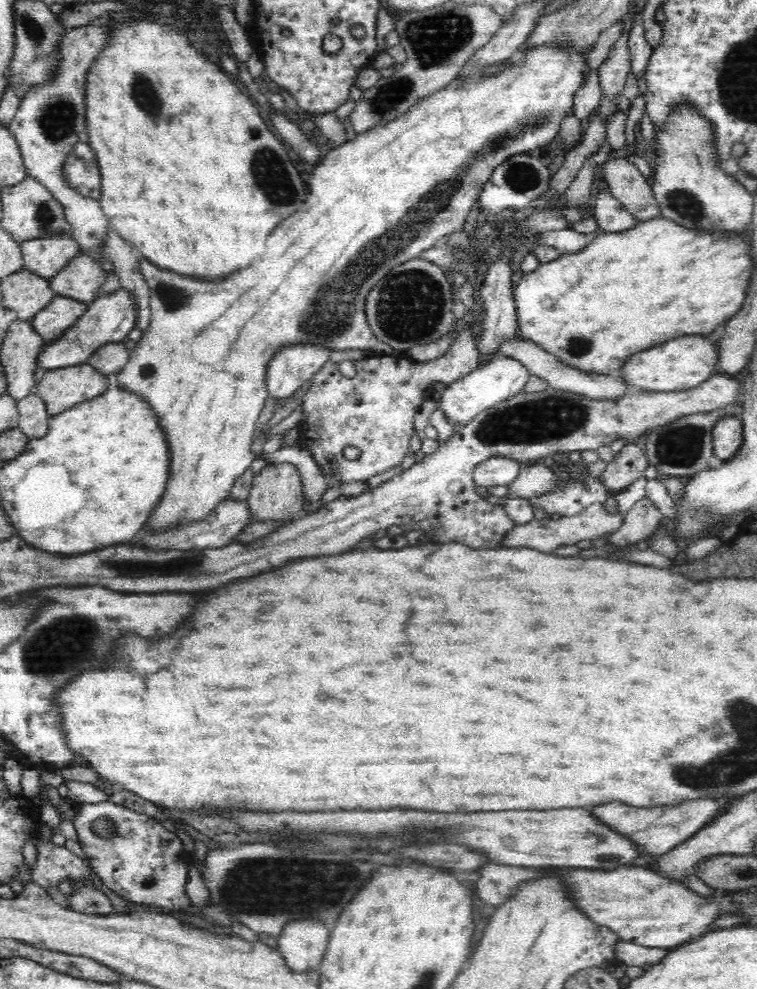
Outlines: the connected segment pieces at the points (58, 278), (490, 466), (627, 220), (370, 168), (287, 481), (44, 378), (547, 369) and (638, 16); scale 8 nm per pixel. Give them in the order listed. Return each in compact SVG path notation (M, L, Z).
M82 253L50 278L49 288L56 296L90 304L102 293L100 286L107 273L92 256Z
M504 458L489 459L482 465L475 466L474 483L484 489L493 486L510 486L519 476L522 466L515 460Z
M601 180L598 193L594 195L592 216L602 233L628 230L638 219L625 210L624 205L610 192L609 185L609 180Z
M554 42L532 46L524 52L524 62L514 64L512 68L500 68L502 74L482 78L482 80L460 80L456 78L453 82L446 84L440 90L416 101L404 114L388 121L384 125L373 126L370 130L358 134L354 140L346 141L334 148L332 152L318 160L314 174L310 176L310 192L304 202L292 213L290 218L285 218L273 228L273 231L265 238L264 252L247 267L240 267L224 278L204 279L194 275L183 275L159 267L150 262L148 258L140 258L140 271L150 289L149 312L150 320L148 328L144 331L141 339L136 342L129 356L129 361L117 376L117 388L131 390L148 400L154 410L160 410L160 418L164 418L164 430L168 430L168 442L170 442L170 454L172 454L172 468L170 468L170 480L166 486L166 494L162 502L156 506L156 518L152 518L152 526L160 526L158 530L167 529L168 526L181 525L184 522L199 521L210 514L213 508L224 499L227 499L232 491L234 482L254 462L251 446L253 436L257 428L256 423L260 418L264 402L268 398L265 386L265 376L268 364L274 358L274 354L290 344L314 344L327 346L331 350L373 350L374 355L392 355L392 347L376 338L368 325L368 319L364 314L366 298L372 288L375 288L384 278L400 264L418 257L424 250L431 249L435 242L453 230L459 229L464 218L469 214L470 208L474 206L476 198L484 190L492 176L496 166L508 161L509 157L516 154L524 154L528 150L546 146L552 142L552 138L558 134L562 118L572 112L574 108L574 94L584 84L584 74L590 74L590 66L586 64L584 52L568 52L560 50Z
M270 464L263 468L253 482L249 492L248 506L251 507L252 522L282 521L288 524L302 514L302 504L304 504L304 492L302 492L301 474L294 464Z
M86 362L41 373L35 392L45 402L48 415L54 417L82 401L99 397L107 387L106 378Z
M508 338L498 348L497 353L518 359L530 374L536 375L546 381L550 388L558 390L568 390L576 394L588 395L592 399L619 399L626 394L628 384L619 376L601 375L598 373L587 373L572 366L564 364L556 355L544 350L542 346L536 344L532 339Z
M635 9L634 24L628 34L629 51L631 54L631 72L637 79L645 77L648 60L652 56L652 46L644 37L642 25L642 9Z

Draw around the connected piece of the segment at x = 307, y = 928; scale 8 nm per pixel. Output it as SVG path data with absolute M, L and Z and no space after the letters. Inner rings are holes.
M292 920L277 938L276 948L292 971L314 970L323 962L330 936L320 920Z

